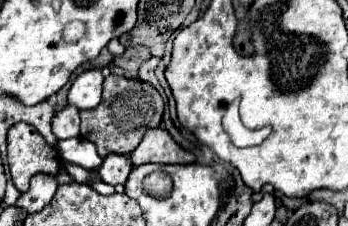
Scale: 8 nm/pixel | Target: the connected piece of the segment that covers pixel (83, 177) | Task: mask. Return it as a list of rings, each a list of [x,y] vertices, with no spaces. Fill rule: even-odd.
[[[72,163],[66,165],[66,171],[68,171],[68,175],[70,175],[74,181],[78,181],[78,183],[90,183],[92,177],[94,177],[92,171],[82,169],[82,167],[78,167],[78,165],[72,165]]]

